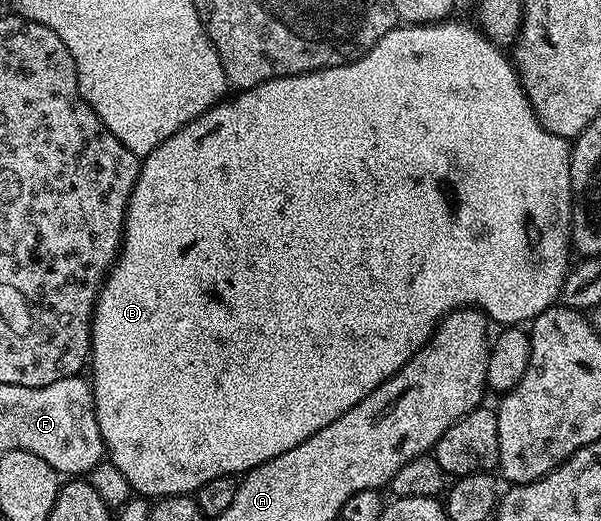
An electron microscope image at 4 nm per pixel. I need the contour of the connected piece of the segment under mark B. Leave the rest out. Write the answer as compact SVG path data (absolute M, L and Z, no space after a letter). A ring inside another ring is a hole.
M450 17L437 23L395 25L355 63L336 65L323 71L305 71L302 75L285 75L282 79L269 79L255 87L239 90L235 94L238 95L235 99L227 98L215 107L208 108L203 115L196 117L176 133L172 133L172 137L168 137L151 155L141 160L138 179L130 191L130 200L126 203L126 218L122 225L122 246L94 305L88 360L89 370L94 370L94 375L92 374L94 408L96 421L100 425L100 433L106 446L106 455L109 462L114 463L116 469L120 469L120 473L124 473L124 477L130 482L131 492L142 497L190 495L196 493L200 485L204 485L204 481L212 481L212 477L225 475L238 477L254 467L264 465L264 461L272 461L272 457L280 457L280 453L288 453L288 449L320 433L324 425L332 425L336 417L348 413L352 405L364 401L364 397L368 397L372 389L376 389L393 377L429 341L438 324L451 311L459 311L462 307L477 307L487 320L494 322L495 319L496 322L502 323L498 325L526 325L559 302L566 273L572 266L570 214L574 195L568 190L567 144L562 144L565 142L560 141L559 136L550 135L548 129L540 125L528 101L526 90L522 88L522 78L518 75L518 68L514 66L511 56L493 43L473 22L461 23L454 18Z

